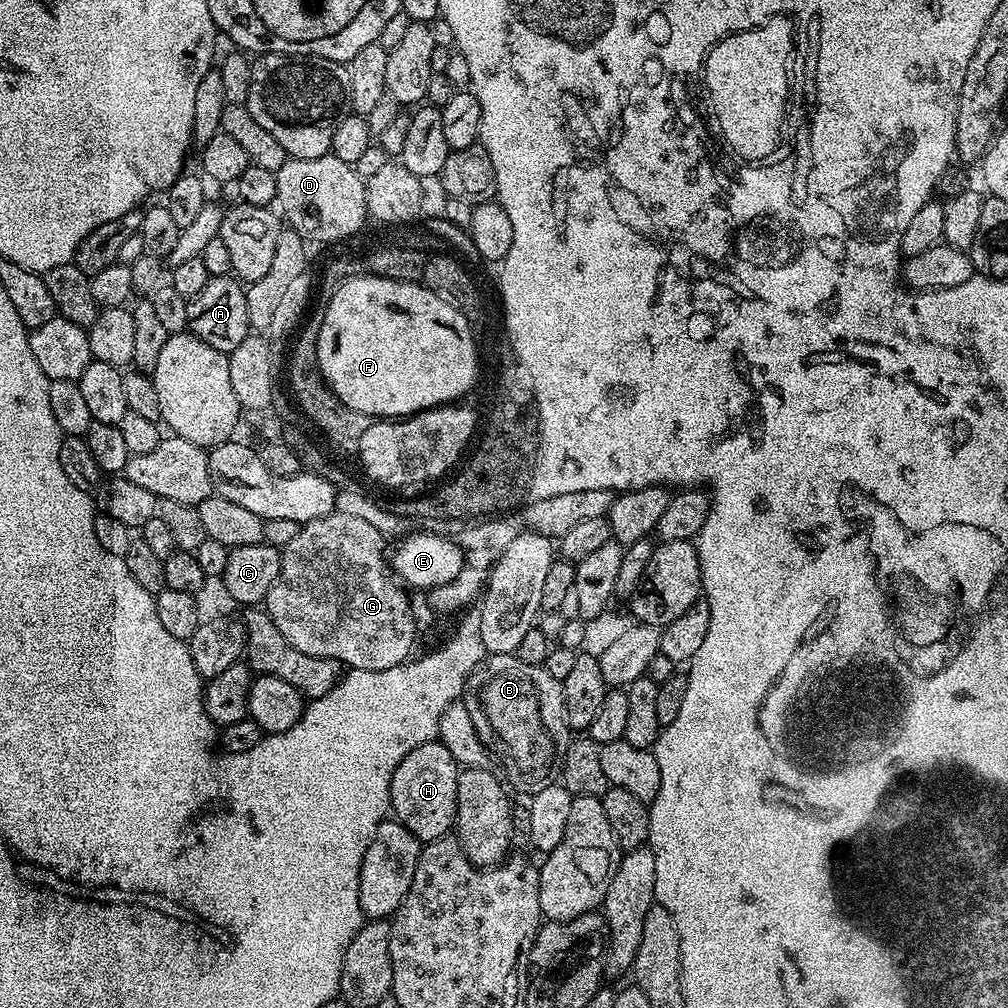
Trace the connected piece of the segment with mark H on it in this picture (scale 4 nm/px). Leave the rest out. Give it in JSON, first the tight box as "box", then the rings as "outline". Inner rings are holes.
{"box":[390,742,459,842],"outline":[[[433,742],[410,750],[410,754],[406,754],[402,762],[398,762],[398,770],[394,770],[394,778],[390,782],[391,815],[421,842],[437,840],[449,835],[456,822],[456,795],[458,794],[459,777],[456,760],[450,754],[450,750],[446,750],[444,744]]]}

